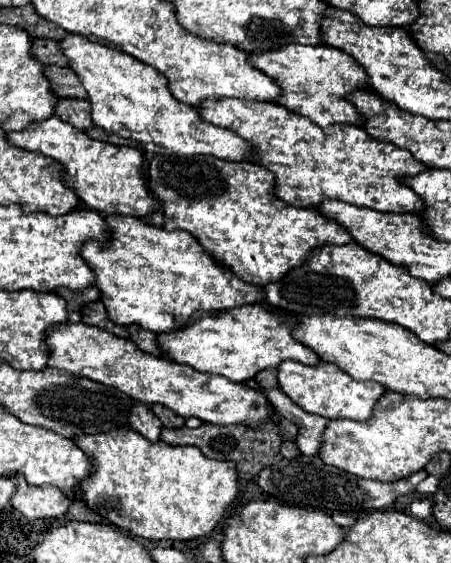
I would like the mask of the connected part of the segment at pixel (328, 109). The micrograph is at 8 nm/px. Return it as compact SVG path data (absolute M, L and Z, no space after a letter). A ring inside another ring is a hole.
M288 45L276 51L252 53L250 63L256 69L264 71L268 77L276 79L276 83L284 91L278 103L286 109L310 117L320 127L328 127L334 123L364 127L364 117L348 101L348 95L352 95L352 91L368 89L368 75L364 75L364 69L356 65L350 55L344 55L344 51L336 51L336 47L328 45Z

